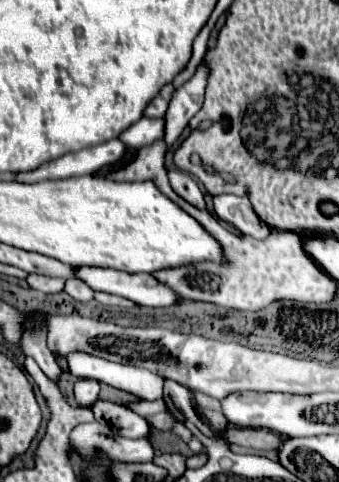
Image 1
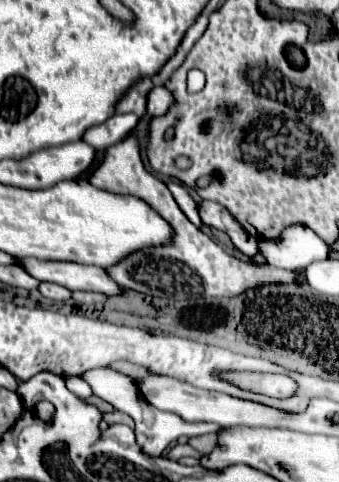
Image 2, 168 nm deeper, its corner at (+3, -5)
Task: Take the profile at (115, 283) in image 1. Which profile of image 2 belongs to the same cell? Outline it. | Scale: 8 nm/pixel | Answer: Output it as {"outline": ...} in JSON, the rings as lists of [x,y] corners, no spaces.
{"outline":[[[18,260],[18,264],[40,282],[54,282],[68,290],[102,292],[106,296],[120,294],[122,288],[108,278],[102,268],[84,266],[74,262],[52,262],[52,260]]]}

